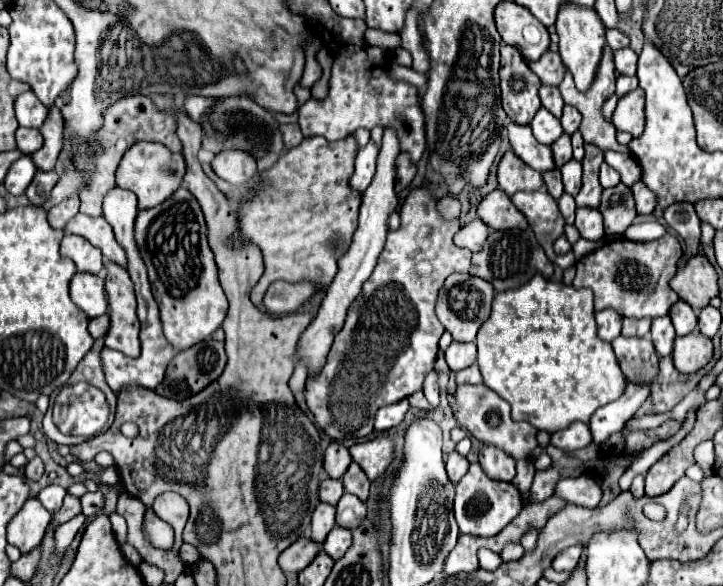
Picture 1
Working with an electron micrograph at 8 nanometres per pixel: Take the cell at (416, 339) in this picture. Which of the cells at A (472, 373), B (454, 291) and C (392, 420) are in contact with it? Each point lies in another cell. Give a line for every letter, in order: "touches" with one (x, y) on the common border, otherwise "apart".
A: apart
B: touches (438, 294)
C: touches (380, 408)

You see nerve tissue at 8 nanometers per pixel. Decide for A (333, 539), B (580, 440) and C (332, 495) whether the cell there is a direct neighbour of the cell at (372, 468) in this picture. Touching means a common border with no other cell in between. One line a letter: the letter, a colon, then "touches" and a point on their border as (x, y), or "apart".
A: apart
B: apart
C: apart

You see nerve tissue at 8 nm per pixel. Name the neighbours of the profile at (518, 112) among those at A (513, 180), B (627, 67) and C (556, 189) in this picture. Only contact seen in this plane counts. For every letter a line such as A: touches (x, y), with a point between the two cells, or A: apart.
A: apart
B: apart
C: apart

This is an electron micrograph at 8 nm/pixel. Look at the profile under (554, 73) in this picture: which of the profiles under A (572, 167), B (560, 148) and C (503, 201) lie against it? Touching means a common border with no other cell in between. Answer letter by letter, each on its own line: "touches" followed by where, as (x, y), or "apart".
A: apart
B: apart
C: apart

